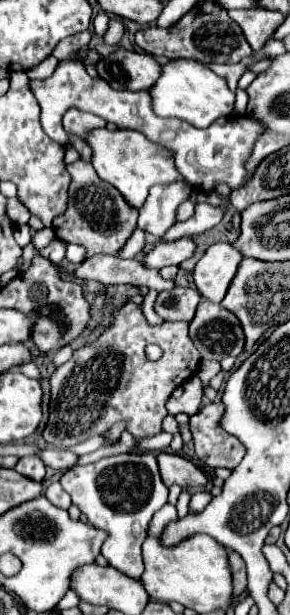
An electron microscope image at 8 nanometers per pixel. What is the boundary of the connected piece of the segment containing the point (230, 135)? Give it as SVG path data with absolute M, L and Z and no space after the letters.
M78 51L62 59L52 77L42 79L42 81L30 81L28 85L42 109L40 121L50 139L58 143L66 143L66 131L62 127L62 113L66 109L76 107L76 109L90 111L110 123L116 123L122 129L140 131L152 143L158 143L170 149L174 155L176 169L198 191L212 191L214 183L218 181L228 183L230 187L242 185L246 177L244 161L250 155L250 149L258 133L262 133L262 125L246 115L244 117L220 117L206 129L196 129L190 123L178 121L178 119L162 119L154 115L154 111L150 109L150 95L146 91L126 91L126 89L116 91L108 83L96 83L96 79L92 79L82 67Z

